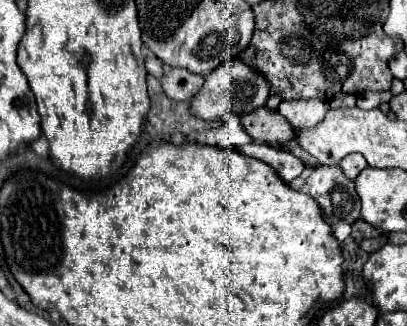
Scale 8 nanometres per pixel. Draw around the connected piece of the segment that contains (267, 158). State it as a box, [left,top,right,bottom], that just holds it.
[240,144,304,182]

